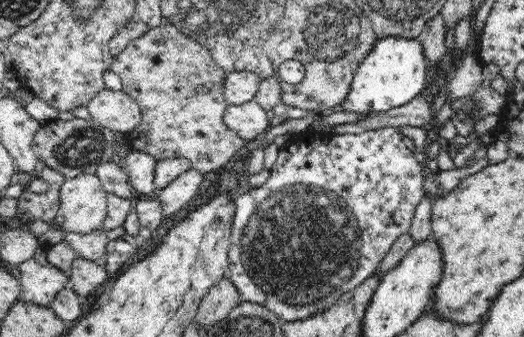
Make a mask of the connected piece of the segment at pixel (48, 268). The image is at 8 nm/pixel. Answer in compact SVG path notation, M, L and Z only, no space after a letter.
M39 241L34 257L18 264L22 295L20 299L23 301L49 306L62 288L69 287L69 274L48 261L47 251L50 247L50 244Z

